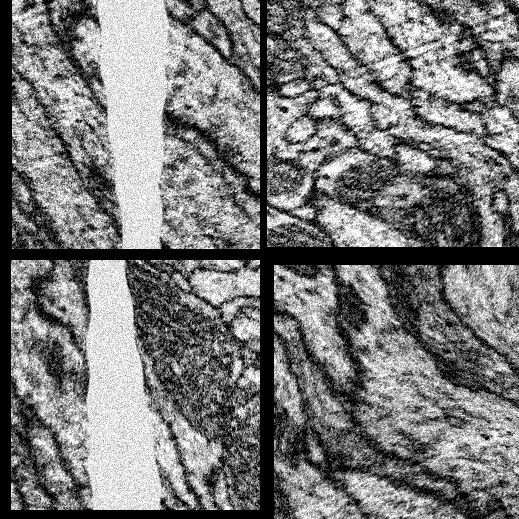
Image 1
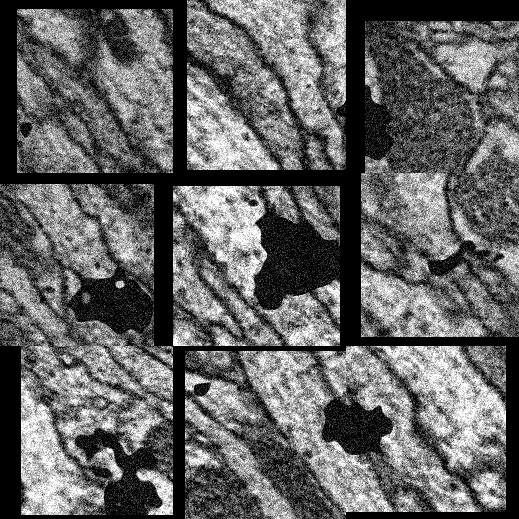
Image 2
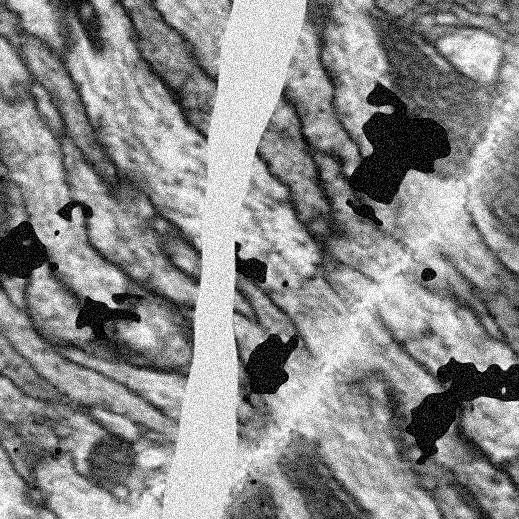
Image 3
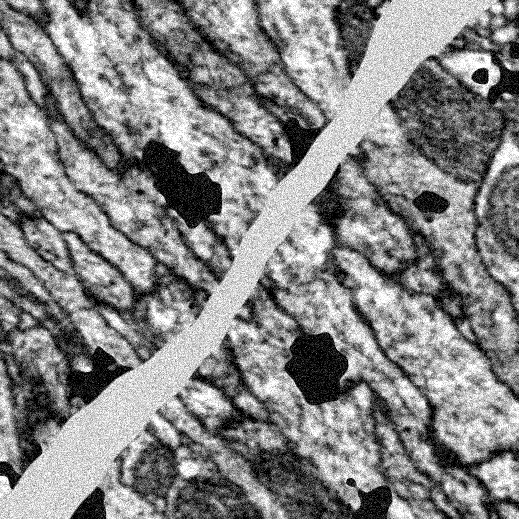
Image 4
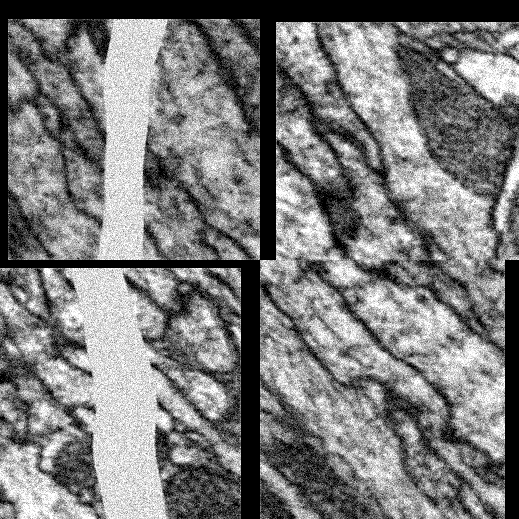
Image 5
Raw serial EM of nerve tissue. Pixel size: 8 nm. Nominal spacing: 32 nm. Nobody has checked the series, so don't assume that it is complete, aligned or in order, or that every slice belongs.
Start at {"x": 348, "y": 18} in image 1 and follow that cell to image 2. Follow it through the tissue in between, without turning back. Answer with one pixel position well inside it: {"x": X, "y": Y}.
{"x": 95, "y": 326}

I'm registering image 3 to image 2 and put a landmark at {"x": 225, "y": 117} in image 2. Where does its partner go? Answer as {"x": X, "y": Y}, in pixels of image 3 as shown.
{"x": 177, "y": 127}

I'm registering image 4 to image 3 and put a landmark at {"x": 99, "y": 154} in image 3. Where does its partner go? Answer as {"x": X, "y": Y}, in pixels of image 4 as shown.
{"x": 100, "y": 144}

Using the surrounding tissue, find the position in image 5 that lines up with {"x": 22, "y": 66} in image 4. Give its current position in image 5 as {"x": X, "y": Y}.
{"x": 44, "y": 109}

